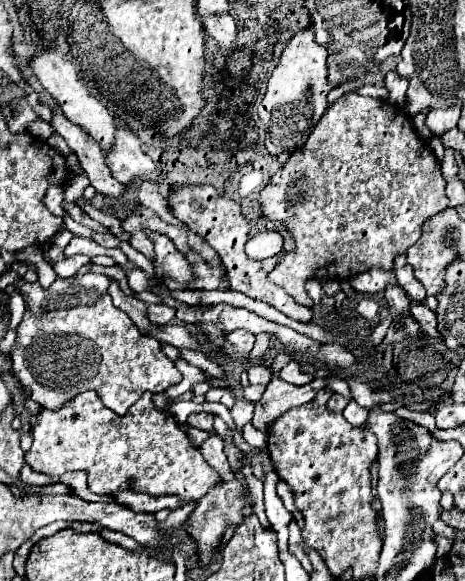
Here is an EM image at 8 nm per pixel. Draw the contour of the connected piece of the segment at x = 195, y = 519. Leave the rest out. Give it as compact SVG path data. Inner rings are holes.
M238 480L218 482L216 486L212 486L208 490L208 494L204 498L198 500L196 510L186 520L184 526L196 538L196 542L198 542L198 552L200 552L202 564L210 564L212 562L212 550L220 544L224 528L230 526L230 524L238 526L238 522L242 522L242 518L252 512L252 500L250 498L244 500L242 494L244 494L244 488L242 488L242 482L238 482Z

